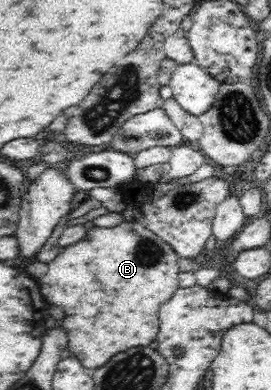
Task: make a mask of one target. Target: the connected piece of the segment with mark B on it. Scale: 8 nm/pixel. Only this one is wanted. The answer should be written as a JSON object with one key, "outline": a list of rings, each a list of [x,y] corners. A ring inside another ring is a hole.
{"outline":[[[123,221],[118,226],[113,228],[93,227],[86,231],[86,236],[73,244],[67,246],[65,249],[61,249],[57,257],[48,264],[48,270],[43,277],[35,279],[39,283],[39,291],[43,295],[43,298],[51,304],[59,304],[61,302],[61,308],[65,310],[65,318],[63,318],[63,328],[67,330],[67,336],[69,336],[69,350],[73,352],[73,356],[77,356],[81,360],[81,364],[85,368],[101,368],[105,362],[109,362],[109,358],[113,358],[113,354],[119,354],[121,350],[127,350],[127,348],[133,348],[133,346],[149,346],[155,338],[157,338],[157,328],[159,328],[159,308],[163,302],[167,302],[171,296],[175,294],[175,291],[180,287],[179,276],[179,255],[171,246],[157,235],[153,234],[151,230],[141,221]]]}

